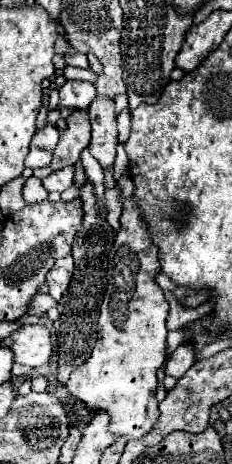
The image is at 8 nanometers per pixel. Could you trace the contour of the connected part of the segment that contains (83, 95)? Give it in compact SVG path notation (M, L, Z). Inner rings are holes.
M66 80L65 85L59 89L59 93L61 93L59 109L63 109L63 107L81 107L81 109L89 107L97 95L93 83L81 80Z

